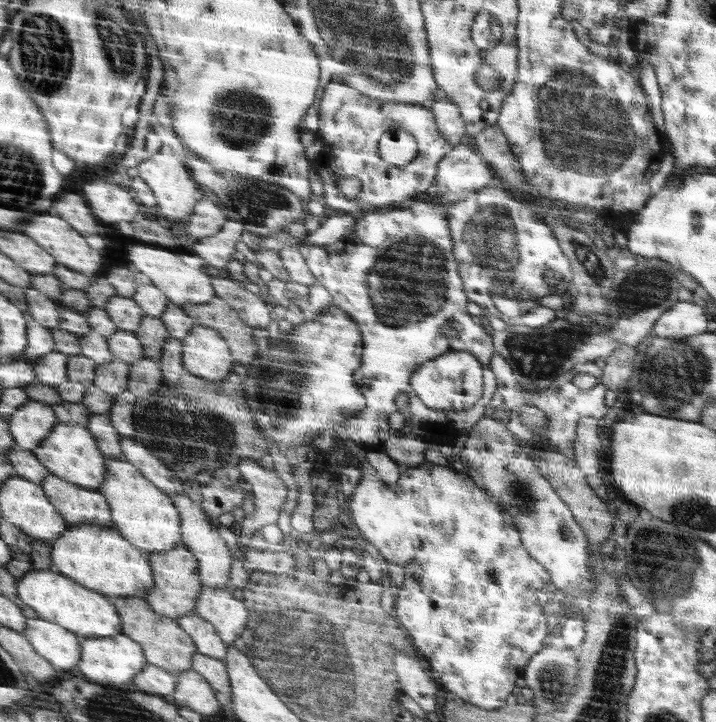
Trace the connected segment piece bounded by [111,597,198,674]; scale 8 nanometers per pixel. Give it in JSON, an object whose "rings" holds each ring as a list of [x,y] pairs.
{"rings":[[[113,597],[111,601],[121,615],[122,633],[141,643],[148,664],[175,674],[191,669],[193,658],[198,654],[197,645],[175,619],[158,614],[141,597]]]}

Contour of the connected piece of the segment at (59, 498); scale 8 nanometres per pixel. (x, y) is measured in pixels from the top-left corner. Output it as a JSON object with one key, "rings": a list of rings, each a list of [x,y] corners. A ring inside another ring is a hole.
{"rings":[[[52,474],[42,480],[42,486],[50,490],[50,498],[54,498],[53,506],[62,510],[63,518],[71,526],[83,524],[112,527],[111,506],[100,490],[87,489]]]}

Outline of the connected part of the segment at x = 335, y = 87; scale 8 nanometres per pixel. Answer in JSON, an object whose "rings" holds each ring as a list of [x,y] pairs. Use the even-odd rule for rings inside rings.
{"rings":[[[330,82],[326,85],[321,102],[318,120],[320,126],[316,134],[320,132],[324,150],[314,162],[324,182],[324,200],[328,208],[332,206],[336,210],[362,216],[366,212],[372,212],[374,208],[404,204],[432,186],[440,162],[452,152],[452,144],[442,136],[430,107],[404,102],[378,102],[366,98],[366,94],[342,82]],[[400,130],[414,136],[418,146],[418,155],[404,168],[396,168],[396,165],[384,161],[378,152],[380,138]],[[344,176],[358,178],[361,188],[356,198],[346,198],[338,192],[336,182]]]}

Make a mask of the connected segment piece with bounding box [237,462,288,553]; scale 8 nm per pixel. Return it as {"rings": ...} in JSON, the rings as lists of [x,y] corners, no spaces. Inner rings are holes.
{"rings":[[[242,462],[237,466],[241,472],[242,483],[252,484],[252,494],[256,496],[256,510],[247,514],[240,523],[241,533],[237,544],[244,553],[250,545],[250,538],[256,530],[274,522],[274,516],[280,515],[280,508],[286,500],[288,487],[282,478],[262,470],[254,462]]]}

